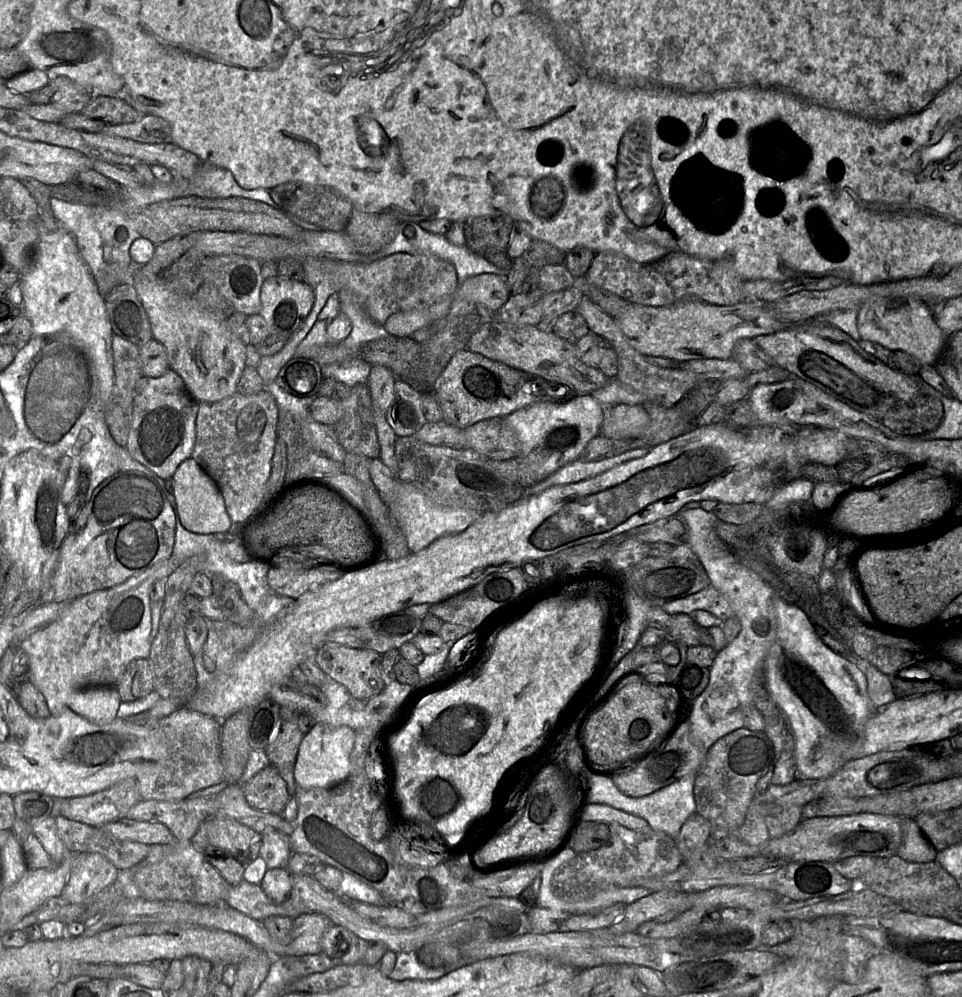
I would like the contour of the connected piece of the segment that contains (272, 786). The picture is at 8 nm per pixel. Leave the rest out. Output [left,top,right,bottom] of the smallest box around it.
[242,765,290,815]

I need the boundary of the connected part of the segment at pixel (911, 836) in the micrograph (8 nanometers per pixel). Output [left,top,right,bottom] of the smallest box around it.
[897,818,937,863]

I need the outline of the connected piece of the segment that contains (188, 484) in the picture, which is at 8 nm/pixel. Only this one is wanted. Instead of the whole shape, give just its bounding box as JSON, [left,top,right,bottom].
[174,458,233,535]

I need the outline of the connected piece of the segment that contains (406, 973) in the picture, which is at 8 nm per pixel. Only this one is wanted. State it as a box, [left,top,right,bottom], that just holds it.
[388,952,456,981]

